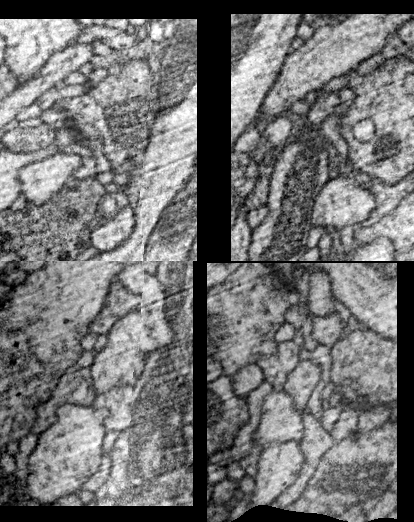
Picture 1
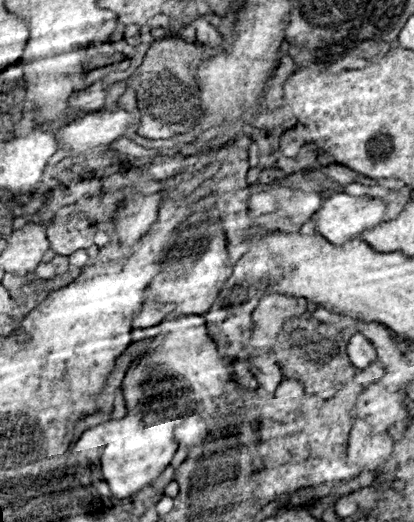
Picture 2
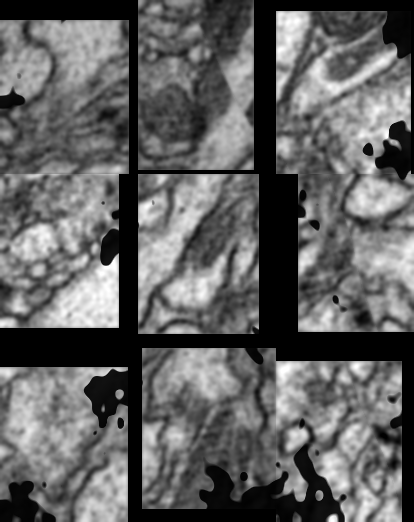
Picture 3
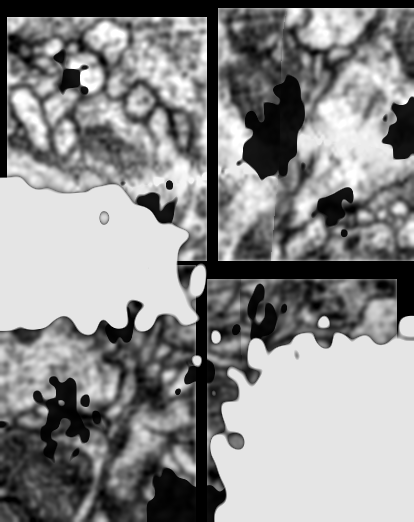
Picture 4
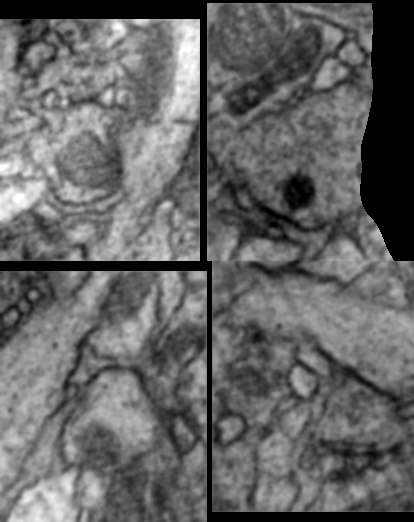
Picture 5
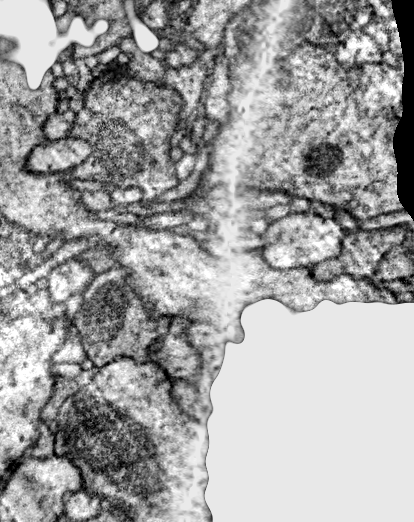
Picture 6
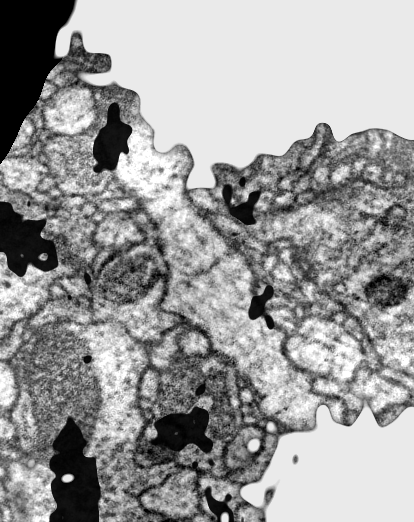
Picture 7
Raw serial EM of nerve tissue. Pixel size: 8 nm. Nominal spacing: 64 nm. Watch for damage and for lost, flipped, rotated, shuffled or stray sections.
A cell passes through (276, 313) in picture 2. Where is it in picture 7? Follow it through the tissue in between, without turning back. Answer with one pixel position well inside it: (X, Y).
(192, 341)

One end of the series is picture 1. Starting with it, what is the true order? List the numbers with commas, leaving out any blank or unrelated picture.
1, 3, 5, 2, 4, 6, 7

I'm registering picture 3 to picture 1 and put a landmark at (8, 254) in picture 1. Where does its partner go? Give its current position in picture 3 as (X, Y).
(44, 223)

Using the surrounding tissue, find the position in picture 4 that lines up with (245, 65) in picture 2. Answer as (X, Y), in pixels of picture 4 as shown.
(152, 421)

